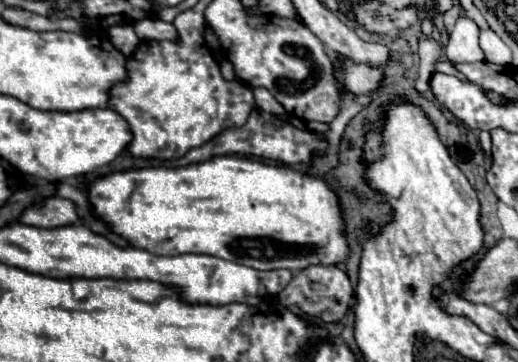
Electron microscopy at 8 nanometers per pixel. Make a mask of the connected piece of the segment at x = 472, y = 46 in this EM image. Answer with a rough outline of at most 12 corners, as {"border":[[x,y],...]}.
{"border":[[460,17],[450,33],[446,57],[452,63],[484,61],[480,29]]}

